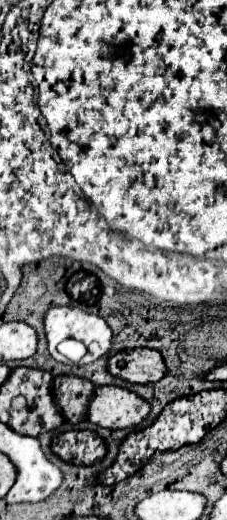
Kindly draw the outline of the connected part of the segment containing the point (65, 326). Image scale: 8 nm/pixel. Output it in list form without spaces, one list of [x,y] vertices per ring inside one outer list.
[[[52,307],[44,317],[44,325],[48,351],[60,363],[64,363],[64,355],[60,355],[56,347],[64,339],[76,339],[88,347],[88,355],[80,365],[94,363],[112,351],[114,335],[100,315],[90,315],[78,307]]]

